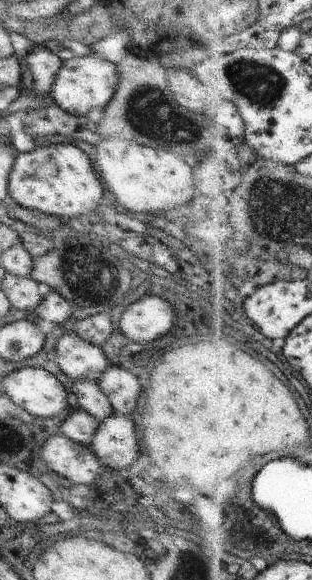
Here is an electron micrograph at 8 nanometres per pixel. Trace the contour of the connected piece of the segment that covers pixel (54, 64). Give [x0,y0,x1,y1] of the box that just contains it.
[21,45,63,94]

